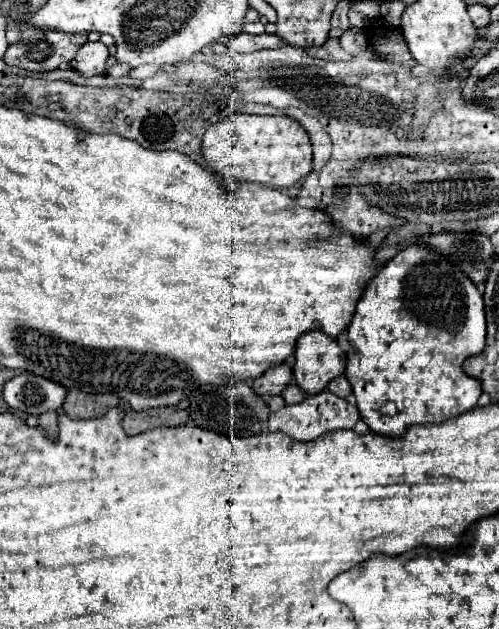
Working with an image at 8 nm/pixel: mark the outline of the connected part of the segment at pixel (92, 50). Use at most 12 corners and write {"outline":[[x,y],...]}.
{"outline":[[86,42],[72,60],[84,76],[104,74],[108,48]]}

